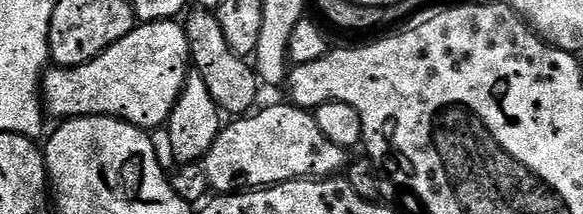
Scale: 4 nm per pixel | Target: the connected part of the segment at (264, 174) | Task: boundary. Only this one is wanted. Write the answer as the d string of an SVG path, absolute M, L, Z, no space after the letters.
M284 101L276 107L258 111L236 118L228 127L226 124L202 160L212 192L262 189L308 177L325 179L338 176L348 166L348 152L333 145L333 141L329 141L329 137L317 129L317 121L310 110Z

